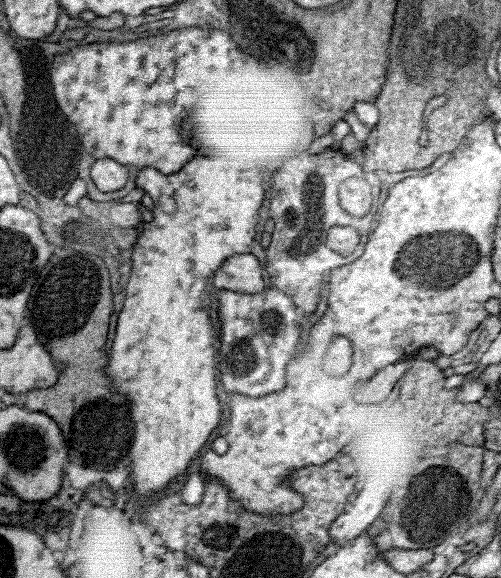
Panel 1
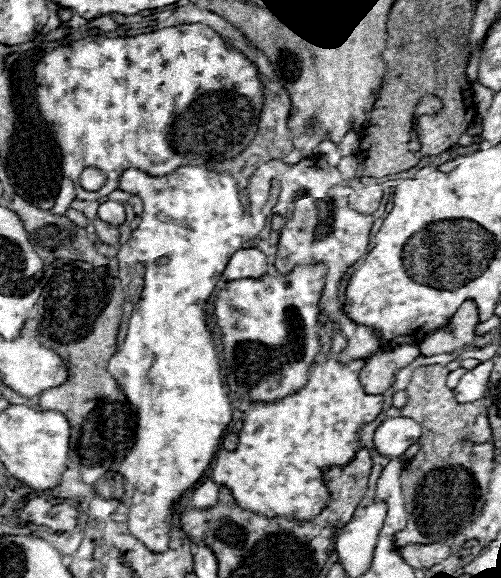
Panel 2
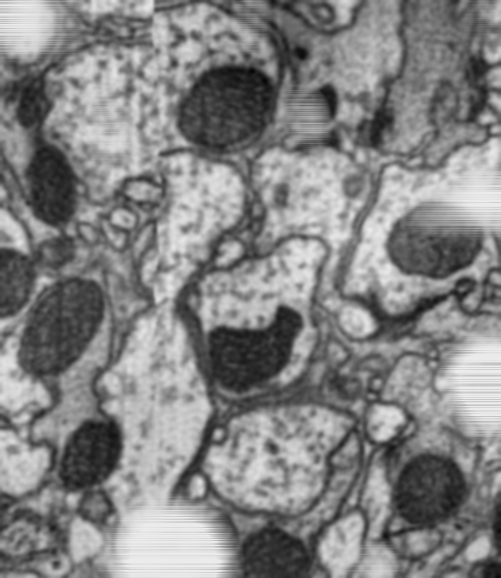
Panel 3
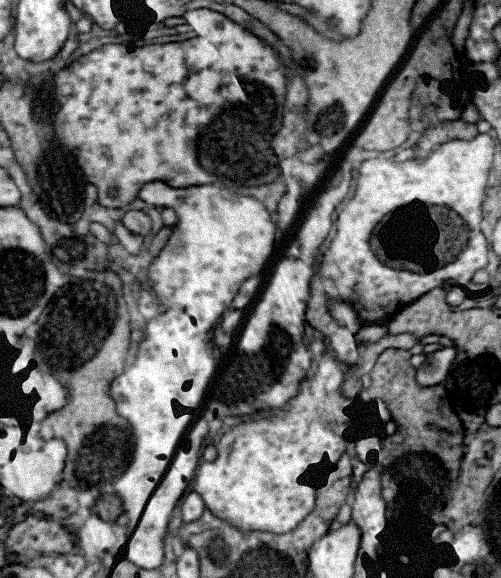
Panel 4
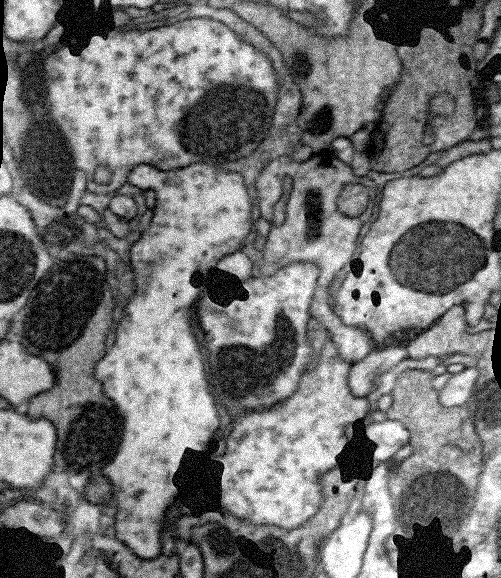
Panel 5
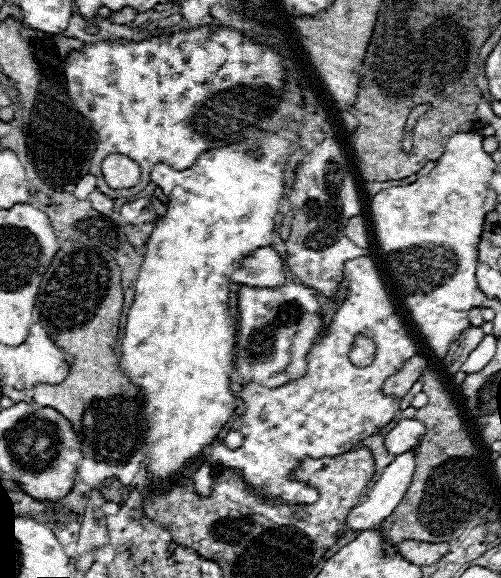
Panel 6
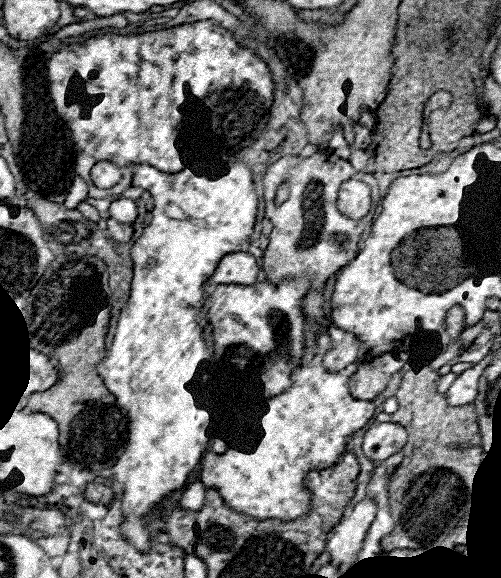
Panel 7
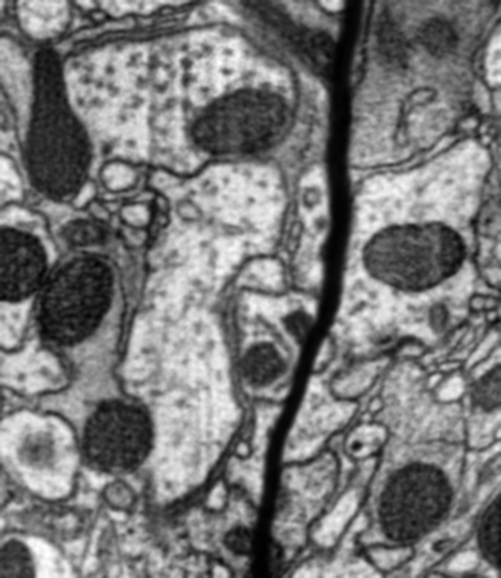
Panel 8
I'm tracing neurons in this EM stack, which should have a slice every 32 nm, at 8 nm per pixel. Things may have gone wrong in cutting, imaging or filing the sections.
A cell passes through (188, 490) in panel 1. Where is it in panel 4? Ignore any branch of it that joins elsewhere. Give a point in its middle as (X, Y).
(193, 509)

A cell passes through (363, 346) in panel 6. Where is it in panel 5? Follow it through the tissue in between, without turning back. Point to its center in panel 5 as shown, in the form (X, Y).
(314, 231)

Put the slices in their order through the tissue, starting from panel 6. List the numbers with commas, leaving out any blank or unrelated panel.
6, 1, 8, 7, 2, 5, 4, 3

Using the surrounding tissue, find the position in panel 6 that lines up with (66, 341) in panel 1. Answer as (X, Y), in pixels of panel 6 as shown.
(74, 337)

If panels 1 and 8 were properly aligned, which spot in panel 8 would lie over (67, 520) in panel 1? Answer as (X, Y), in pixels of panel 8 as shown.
(86, 523)

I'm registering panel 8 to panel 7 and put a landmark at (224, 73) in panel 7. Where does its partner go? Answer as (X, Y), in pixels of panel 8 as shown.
(242, 76)

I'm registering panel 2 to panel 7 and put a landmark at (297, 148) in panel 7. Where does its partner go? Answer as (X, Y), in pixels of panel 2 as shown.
(285, 152)

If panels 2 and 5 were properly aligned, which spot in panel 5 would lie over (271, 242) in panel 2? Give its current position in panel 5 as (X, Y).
(259, 246)

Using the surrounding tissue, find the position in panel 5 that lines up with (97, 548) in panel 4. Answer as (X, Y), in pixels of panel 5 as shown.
(85, 532)

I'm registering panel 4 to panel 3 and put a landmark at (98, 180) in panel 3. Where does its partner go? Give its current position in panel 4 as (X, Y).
(109, 181)

